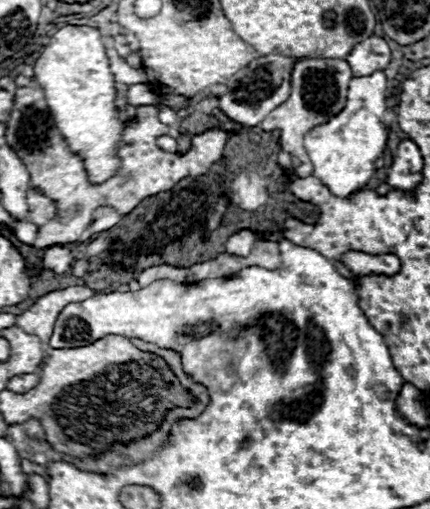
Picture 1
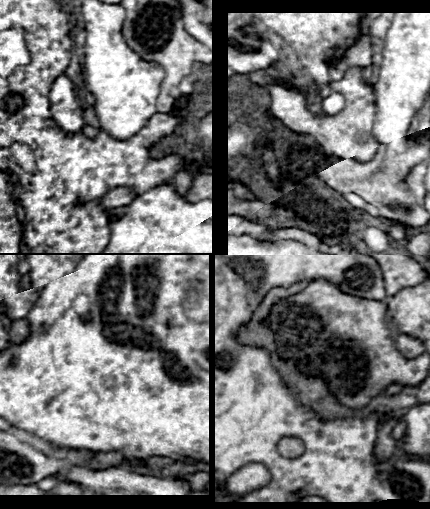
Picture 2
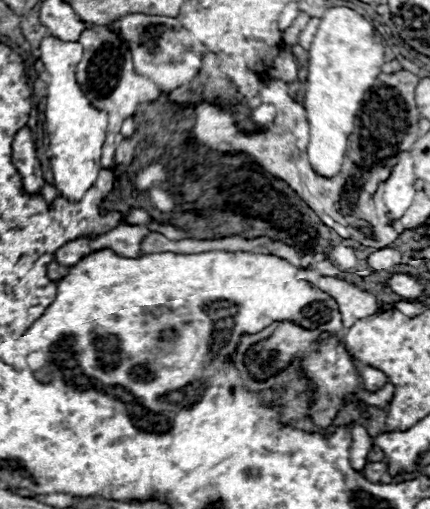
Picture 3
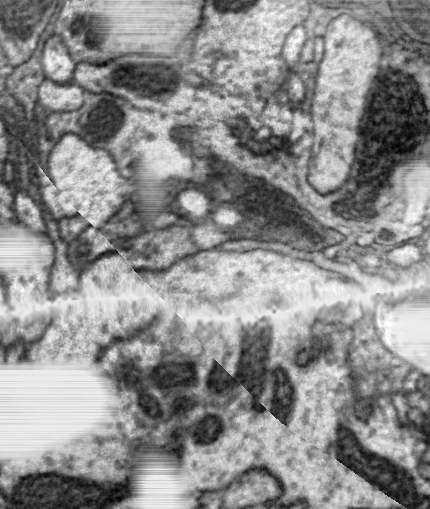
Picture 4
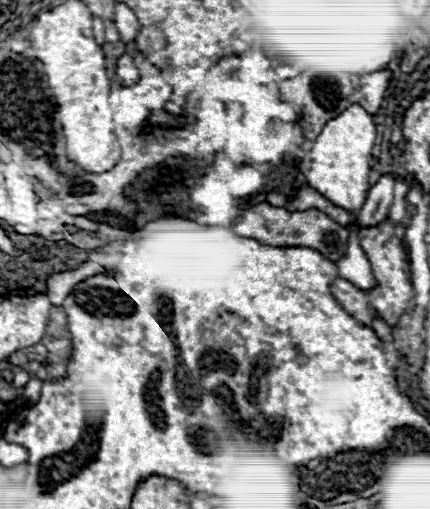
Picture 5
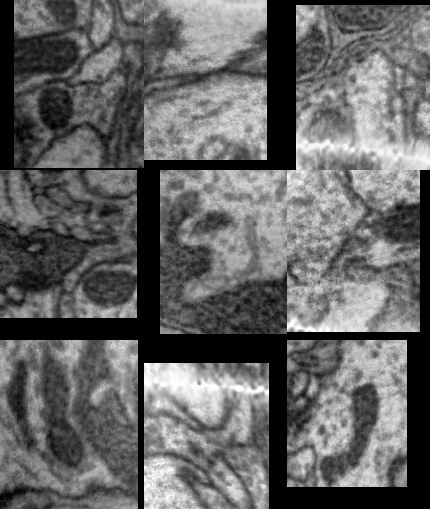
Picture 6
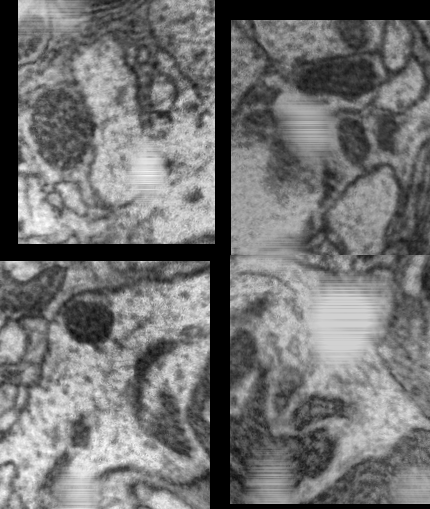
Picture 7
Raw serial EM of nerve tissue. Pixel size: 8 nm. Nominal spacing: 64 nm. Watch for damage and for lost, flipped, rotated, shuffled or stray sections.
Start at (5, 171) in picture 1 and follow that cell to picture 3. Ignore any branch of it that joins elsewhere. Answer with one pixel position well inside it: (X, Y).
(398, 193)

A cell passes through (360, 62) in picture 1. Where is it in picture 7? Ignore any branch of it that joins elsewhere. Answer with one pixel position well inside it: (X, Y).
(398, 39)

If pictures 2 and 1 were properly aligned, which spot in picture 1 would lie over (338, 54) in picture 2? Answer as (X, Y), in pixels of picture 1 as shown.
(164, 97)

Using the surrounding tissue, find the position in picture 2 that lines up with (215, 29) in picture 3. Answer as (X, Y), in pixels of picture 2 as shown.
(288, 20)

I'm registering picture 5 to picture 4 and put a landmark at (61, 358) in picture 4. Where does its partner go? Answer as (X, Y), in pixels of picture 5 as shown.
(336, 346)

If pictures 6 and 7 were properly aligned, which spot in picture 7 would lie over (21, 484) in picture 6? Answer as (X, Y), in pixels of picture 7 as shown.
(133, 471)

